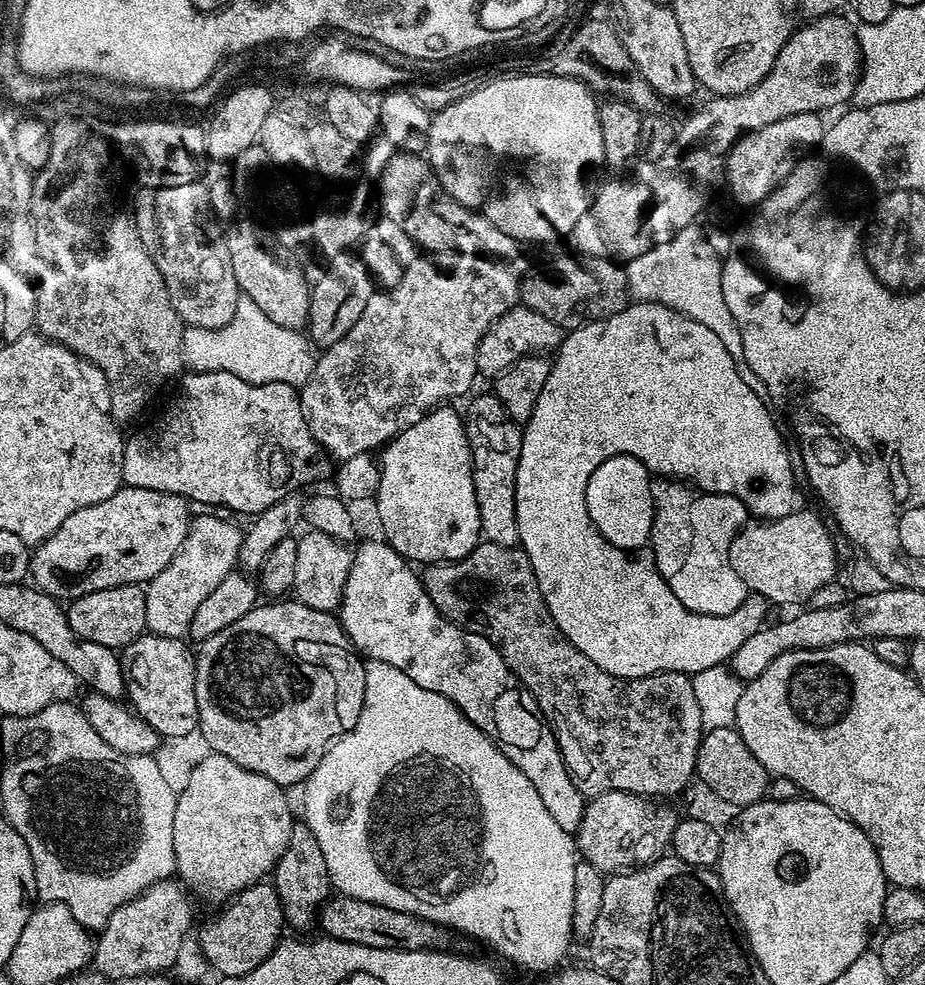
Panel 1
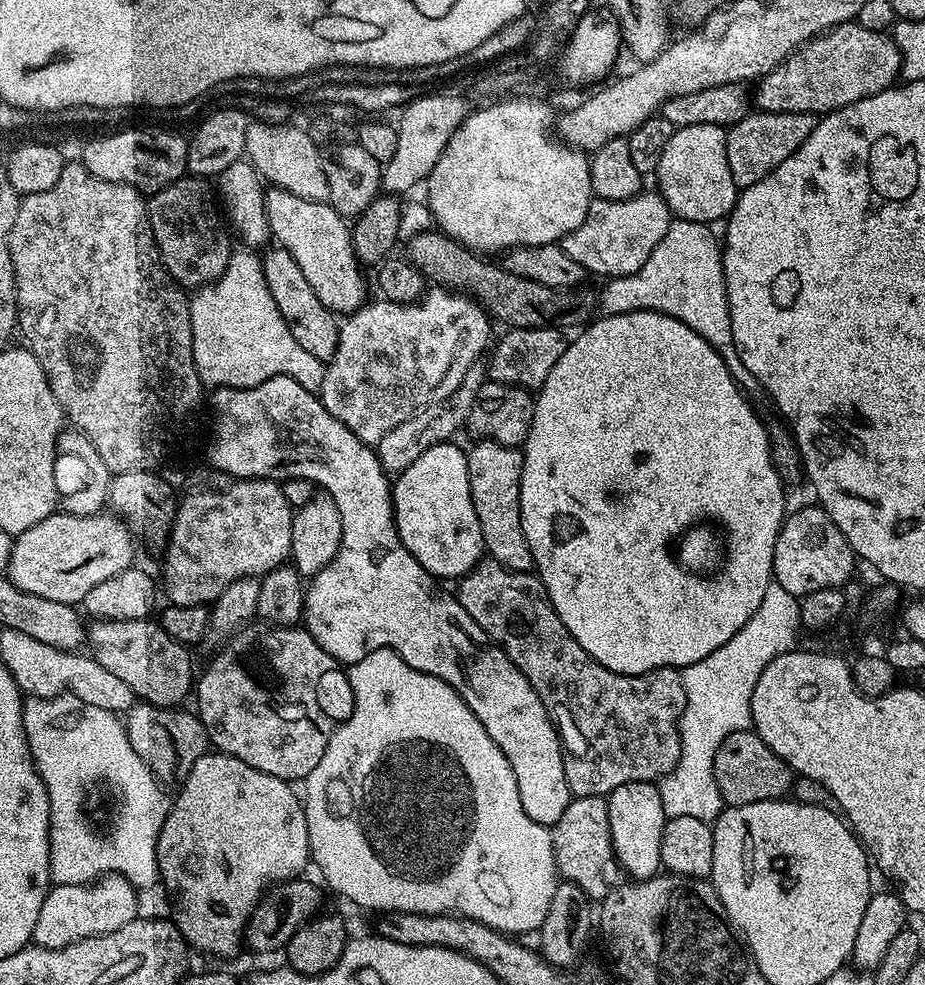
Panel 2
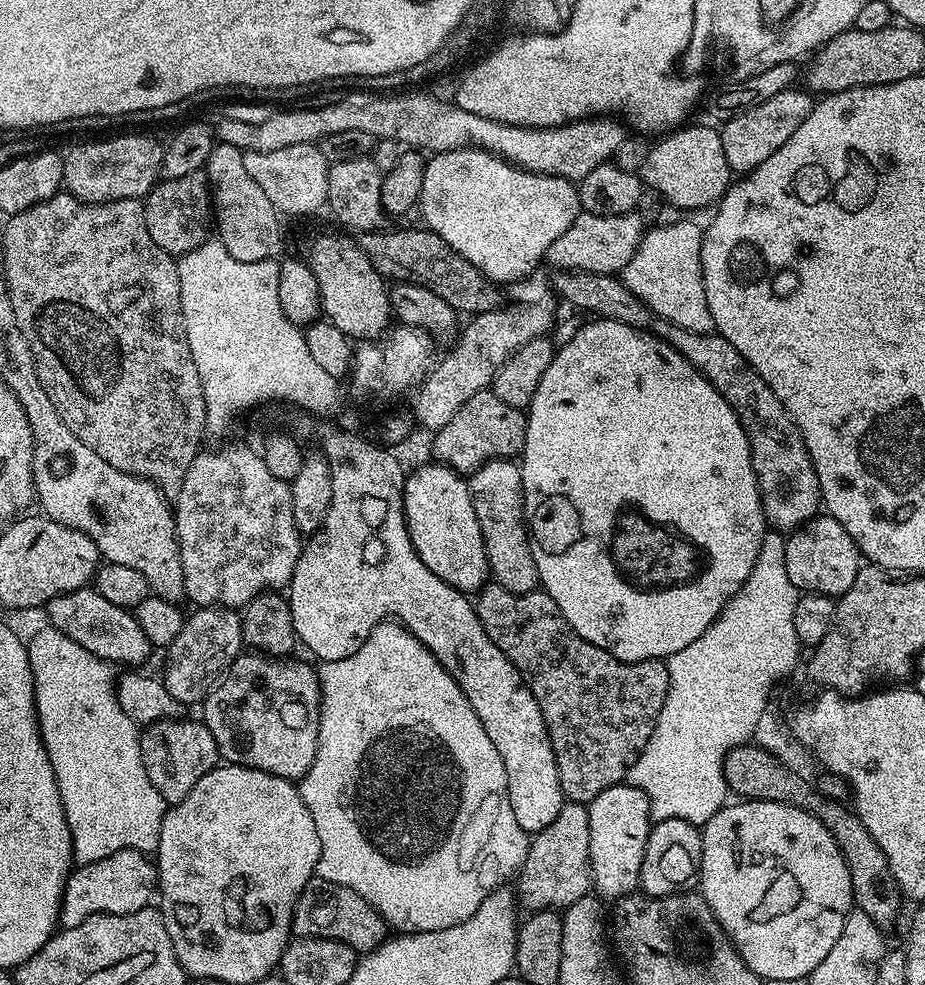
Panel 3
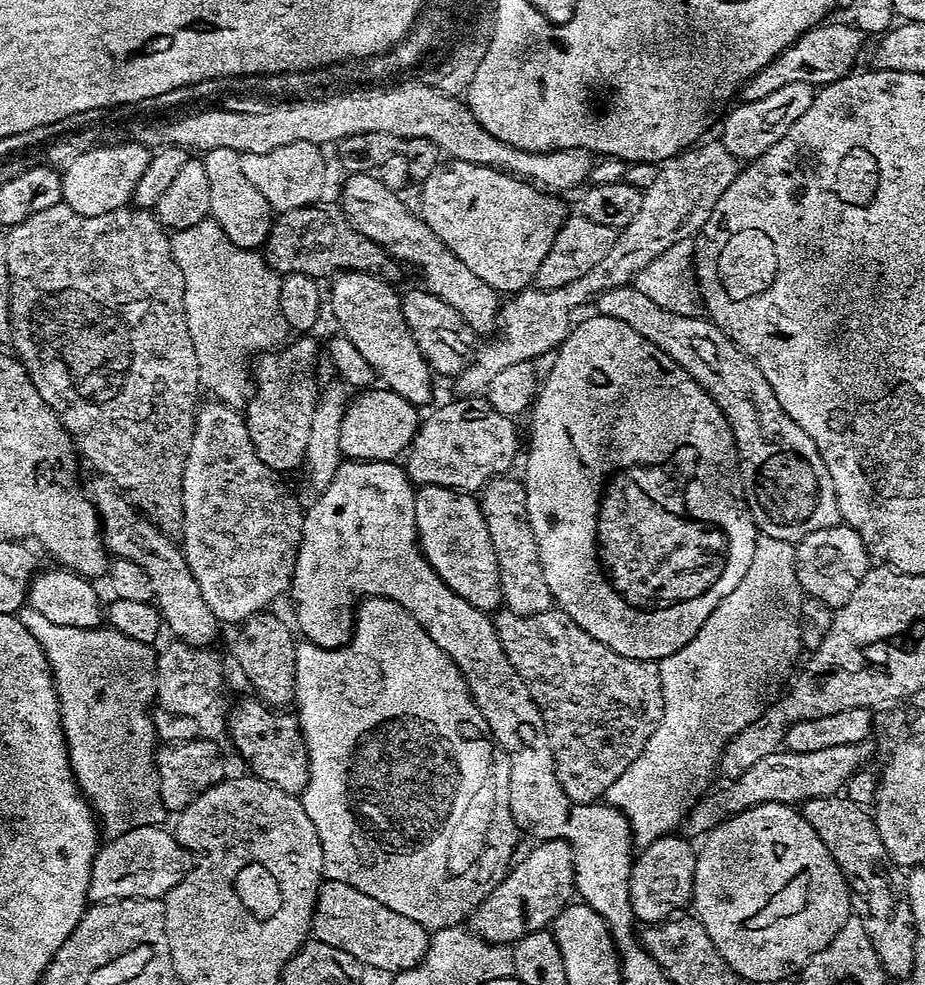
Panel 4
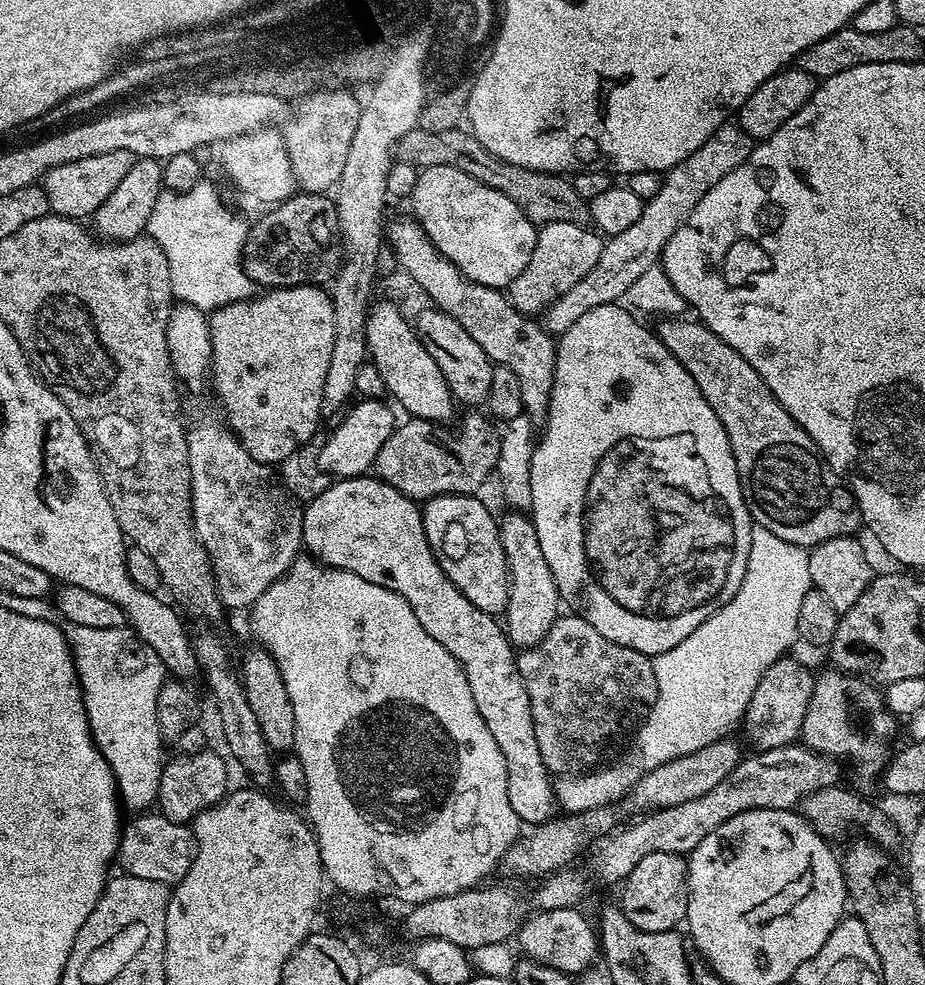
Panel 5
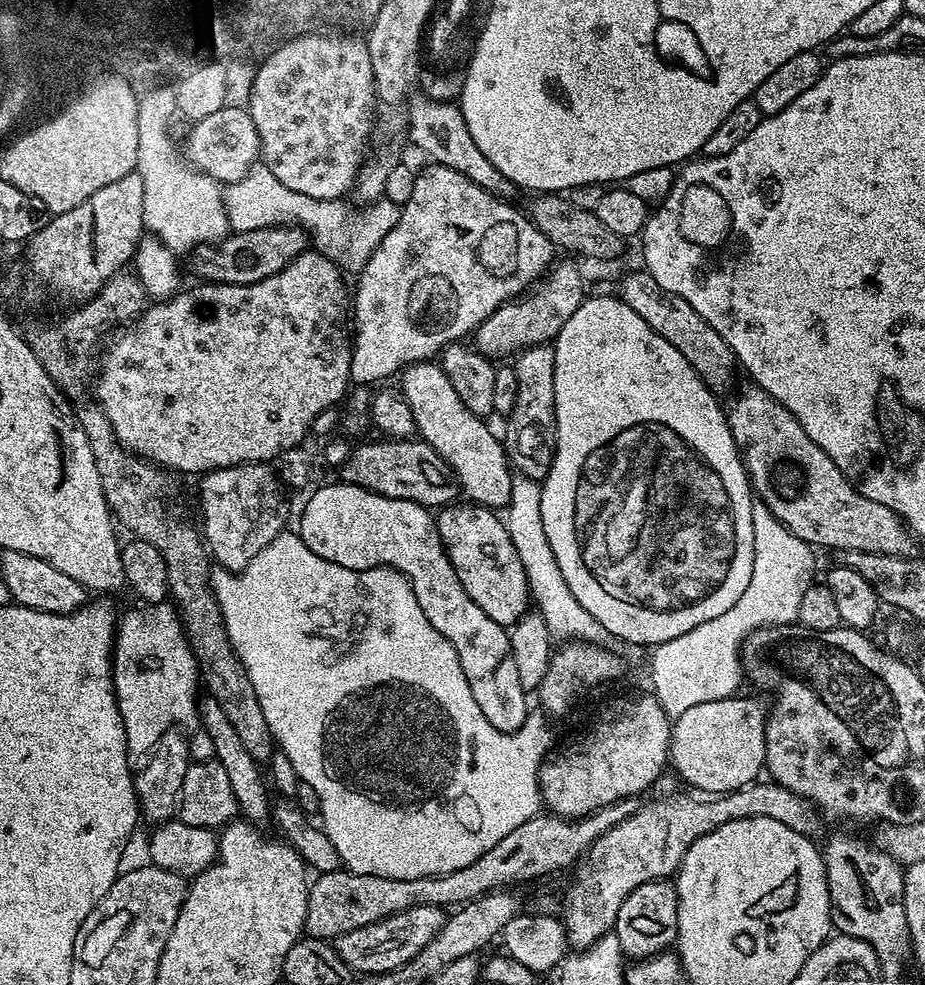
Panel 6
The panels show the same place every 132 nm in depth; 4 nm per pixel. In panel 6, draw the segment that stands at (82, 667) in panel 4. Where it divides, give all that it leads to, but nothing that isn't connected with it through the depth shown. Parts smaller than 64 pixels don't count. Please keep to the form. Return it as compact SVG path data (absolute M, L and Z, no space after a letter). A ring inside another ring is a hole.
M168 602L144 606L141 607L141 609L141 612L139 612L138 609L132 608L125 614L125 616L121 615L119 617L118 627L116 630L116 643L112 653L112 684L116 687L116 701L118 702L118 710L122 714L122 722L124 723L124 729L126 730L128 751L132 754L136 754L136 752L144 752L143 754L151 753L156 747L158 738L162 738L162 734L169 731L173 725L184 726L180 724L192 723L195 725L198 720L198 695L196 696L196 687L199 689L202 684L200 669L196 663L196 655L192 652L192 645L189 643L188 638L185 635L184 626L180 621L177 609Z

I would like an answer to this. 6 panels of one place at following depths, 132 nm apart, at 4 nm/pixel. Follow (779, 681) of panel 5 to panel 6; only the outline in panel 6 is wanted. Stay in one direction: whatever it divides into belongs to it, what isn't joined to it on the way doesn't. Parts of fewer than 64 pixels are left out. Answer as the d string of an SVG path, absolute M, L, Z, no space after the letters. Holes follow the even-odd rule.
M739 696L702 701L675 717L672 724L670 764L671 767L676 767L674 770L679 779L683 783L685 780L692 787L689 789L697 793L733 792L735 788L753 783L759 777L756 775L765 771L765 705L760 705L752 696Z

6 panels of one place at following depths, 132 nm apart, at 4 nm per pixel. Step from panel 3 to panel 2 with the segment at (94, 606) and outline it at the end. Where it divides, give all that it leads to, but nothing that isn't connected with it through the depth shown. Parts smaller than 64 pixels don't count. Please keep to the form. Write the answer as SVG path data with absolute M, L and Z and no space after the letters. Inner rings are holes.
M93 619L86 628L86 644L92 659L97 660L106 670L110 670L117 678L122 678L130 686L135 695L145 704L153 704L159 708L171 708L179 705L179 700L189 699L194 688L192 676L192 660L188 657L189 649L179 644L166 630L161 628L155 619L147 620L101 620Z

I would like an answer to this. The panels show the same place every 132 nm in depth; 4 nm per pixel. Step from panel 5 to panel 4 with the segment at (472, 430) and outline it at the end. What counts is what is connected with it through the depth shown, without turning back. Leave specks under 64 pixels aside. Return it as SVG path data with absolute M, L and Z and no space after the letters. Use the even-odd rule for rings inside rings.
M470 396L466 400L450 402L419 421L419 428L402 460L403 470L416 486L479 493L489 480L505 475L515 462L516 424L513 417L498 414L487 398Z

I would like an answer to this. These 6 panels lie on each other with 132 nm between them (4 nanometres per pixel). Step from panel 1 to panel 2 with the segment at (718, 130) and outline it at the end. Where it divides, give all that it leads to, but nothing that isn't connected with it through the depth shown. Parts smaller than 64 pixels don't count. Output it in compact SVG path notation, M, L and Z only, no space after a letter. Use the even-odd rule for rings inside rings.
M837 24L827 32L800 45L777 68L761 76L754 88L754 104L761 112L815 112L827 114L835 108L870 98L893 87L900 76L900 48L888 32L866 30L861 24Z

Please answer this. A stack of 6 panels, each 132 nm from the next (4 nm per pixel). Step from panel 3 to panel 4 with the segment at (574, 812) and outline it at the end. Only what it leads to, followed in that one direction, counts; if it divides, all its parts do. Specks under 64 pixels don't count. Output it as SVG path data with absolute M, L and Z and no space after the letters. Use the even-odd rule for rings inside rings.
M564 840L541 841L535 846L469 913L469 929L481 939L499 945L516 943L525 933L543 931L551 925L573 899L576 871L572 865L572 847Z

